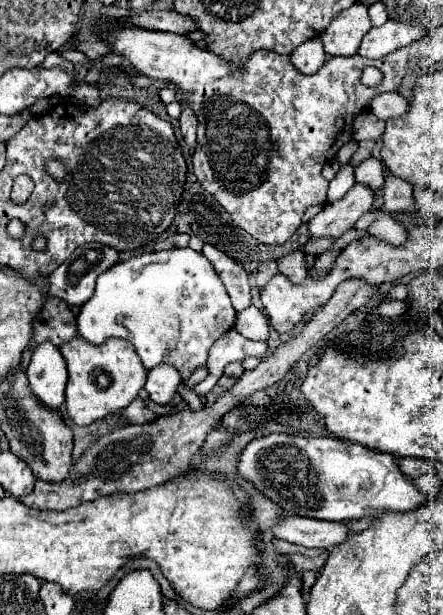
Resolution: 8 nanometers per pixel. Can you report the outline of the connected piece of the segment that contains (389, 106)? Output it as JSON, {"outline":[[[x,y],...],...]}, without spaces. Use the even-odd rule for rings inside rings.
{"outline":[[[382,92],[372,98],[370,110],[382,120],[390,120],[402,116],[408,110],[408,100],[398,92]]]}

